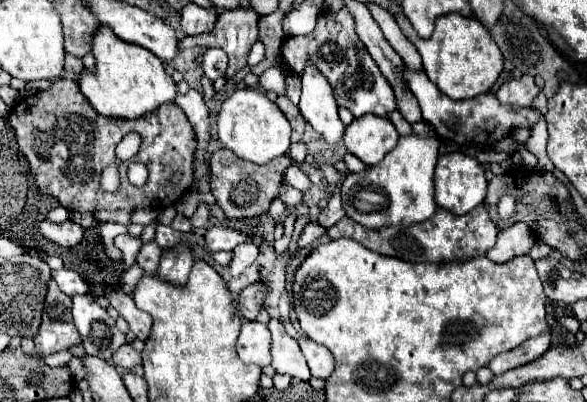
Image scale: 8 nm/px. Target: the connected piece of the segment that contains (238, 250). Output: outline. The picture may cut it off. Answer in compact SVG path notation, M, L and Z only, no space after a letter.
M243 243L243 245L235 247L235 251L233 251L233 261L229 263L231 275L233 275L233 277L239 277L239 275L243 273L243 269L247 269L247 265L251 265L251 263L257 259L257 255L259 255L259 247L257 247L257 245L247 245L247 243Z

